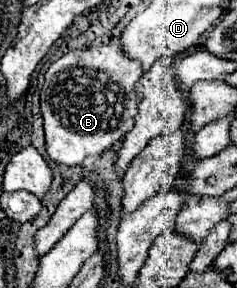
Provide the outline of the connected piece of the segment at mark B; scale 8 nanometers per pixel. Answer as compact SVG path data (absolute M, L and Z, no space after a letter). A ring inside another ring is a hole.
M118 39L102 47L70 51L54 61L44 75L44 87L40 91L50 159L62 165L80 165L88 155L100 155L124 139L138 113L140 97L136 83L142 73L140 61L124 55Z

